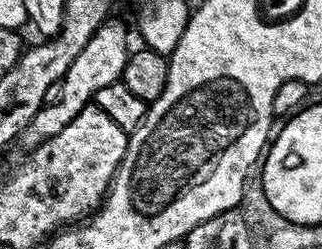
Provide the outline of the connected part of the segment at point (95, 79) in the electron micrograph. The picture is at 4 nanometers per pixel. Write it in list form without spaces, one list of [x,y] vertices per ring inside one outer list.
[[[114,21],[103,22],[100,29],[92,36],[92,40],[84,44],[84,52],[80,52],[76,60],[72,60],[72,68],[68,68],[68,72],[62,77],[60,100],[51,106],[43,105],[42,110],[36,112],[29,127],[22,131],[20,142],[23,142],[26,148],[36,147],[47,138],[56,136],[56,132],[60,132],[64,124],[71,122],[84,107],[93,103],[96,92],[100,92],[100,88],[108,88],[108,84],[121,79],[122,69],[128,57],[126,30],[120,23]]]

